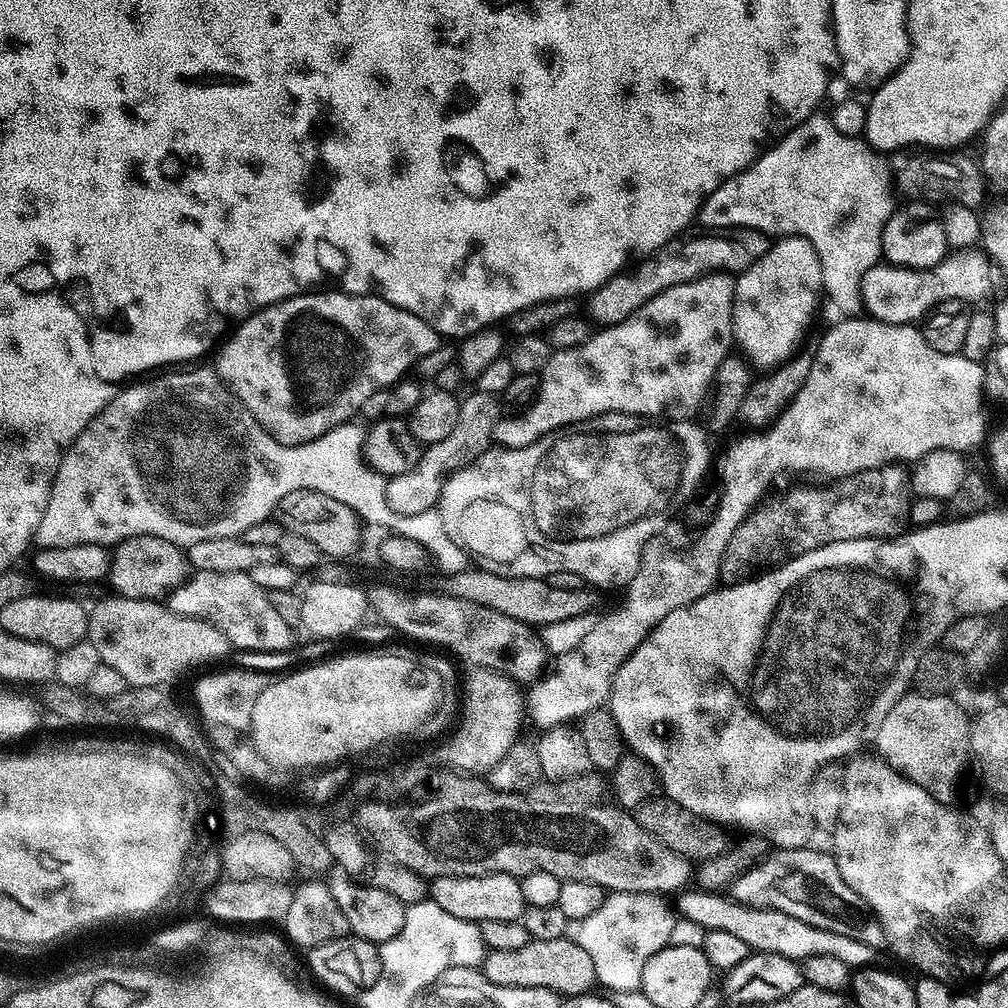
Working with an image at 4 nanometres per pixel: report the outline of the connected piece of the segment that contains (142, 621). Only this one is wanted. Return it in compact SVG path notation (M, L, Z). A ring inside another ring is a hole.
M108 594L105 600L88 608L87 639L100 655L98 670L83 691L93 699L110 702L130 686L168 686L191 668L212 664L233 651L232 643L205 620L195 620L169 612L156 600L139 600Z

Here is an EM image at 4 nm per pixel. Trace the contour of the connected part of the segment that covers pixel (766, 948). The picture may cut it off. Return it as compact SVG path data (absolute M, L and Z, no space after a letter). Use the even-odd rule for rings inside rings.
M681 891L675 897L675 911L681 917L684 915L690 923L697 924L700 930L726 930L742 938L742 942L746 942L752 952L782 954L797 962L803 962L814 954L834 954L834 958L842 958L842 962L846 962L852 970L871 965L875 961L872 959L878 956L877 949L866 946L866 942L854 942L854 938L846 938L844 934L818 930L818 926L810 926L810 922L798 922L798 918L790 918L790 914L782 914L773 908L751 908L733 900L731 895L719 892L692 891Z

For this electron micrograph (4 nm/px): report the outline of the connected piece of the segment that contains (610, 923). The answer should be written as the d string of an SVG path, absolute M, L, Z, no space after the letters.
M608 892L602 906L598 906L598 910L590 914L590 918L575 925L574 939L578 942L578 946L582 946L582 950L586 950L586 954L590 954L590 959L594 962L596 984L599 987L608 988L609 993L637 991L642 982L642 970L646 962L650 962L650 958L654 958L658 950L667 948L673 943L672 931L676 928L677 917L660 900L663 899L645 892Z

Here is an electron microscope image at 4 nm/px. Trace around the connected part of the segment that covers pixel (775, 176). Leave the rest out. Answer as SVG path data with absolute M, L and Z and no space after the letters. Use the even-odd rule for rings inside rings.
M813 114L807 116L803 122L796 128L791 128L785 134L783 140L775 141L767 150L759 153L756 159L752 161L752 165L744 168L737 174L731 176L726 182L722 182L722 186L718 186L718 190L714 190L710 195L704 197L704 204L698 213L699 223L704 223L708 230L747 230L753 228L758 232L764 233L769 238L783 238L785 236L801 236L806 238L814 246L814 250L818 254L820 264L824 267L824 279L826 281L826 292L828 288L828 300L837 308L838 311L844 312L840 314L856 314L861 311L860 303L860 283L866 274L868 268L872 268L881 259L880 243L882 242L882 234L886 222L891 218L894 211L894 203L892 204L892 196L894 190L890 181L890 168L884 165L885 157L881 153L873 150L861 137L847 136L846 134L838 134L838 130L834 130L831 115Z

